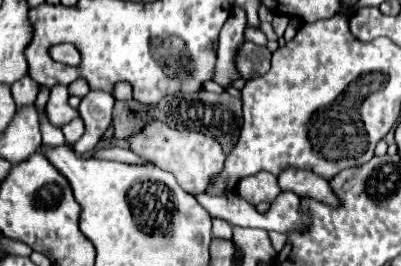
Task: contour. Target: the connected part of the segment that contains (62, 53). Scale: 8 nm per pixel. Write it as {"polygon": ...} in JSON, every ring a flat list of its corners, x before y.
{"polygon":[[58,43,58,45,52,45,50,47,50,57,54,61,60,61,60,63,68,63,68,65,78,65,80,63,80,53,74,49,74,45,70,43]]}

